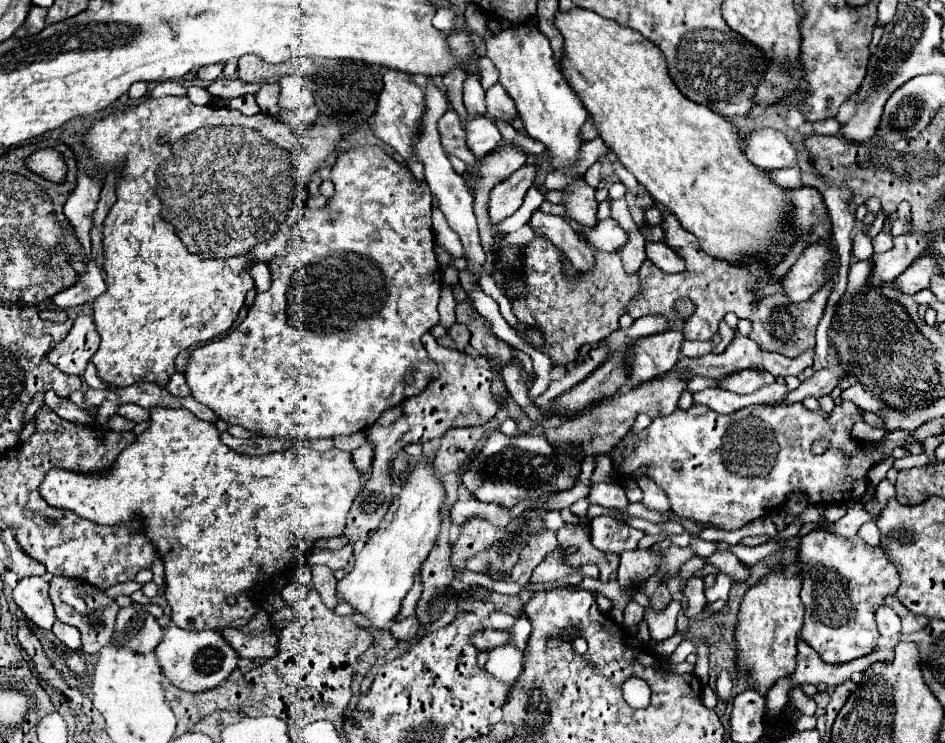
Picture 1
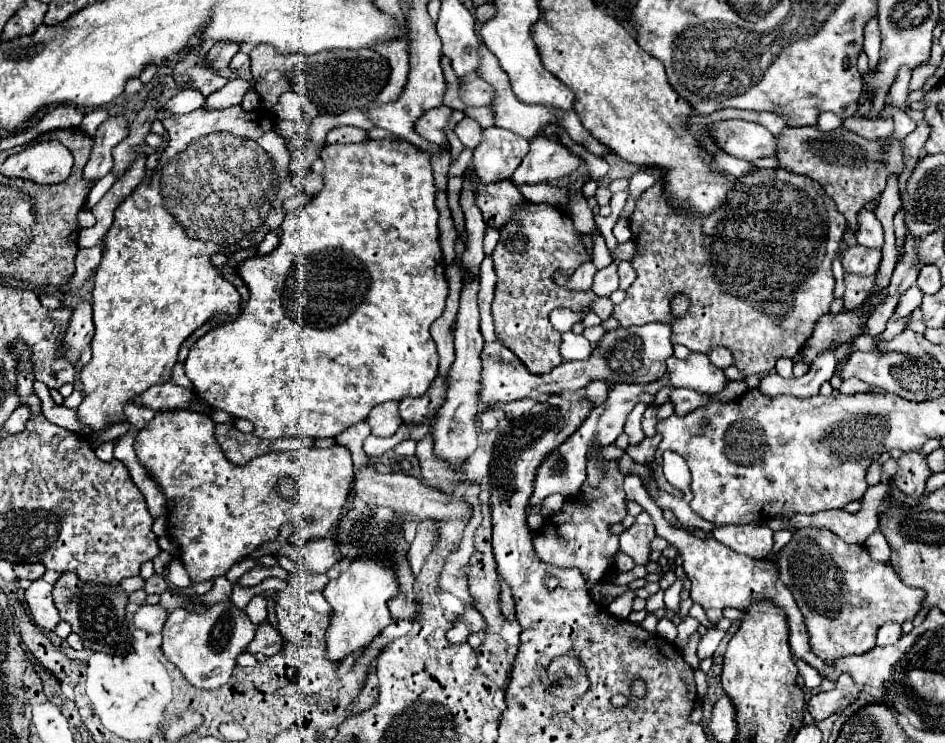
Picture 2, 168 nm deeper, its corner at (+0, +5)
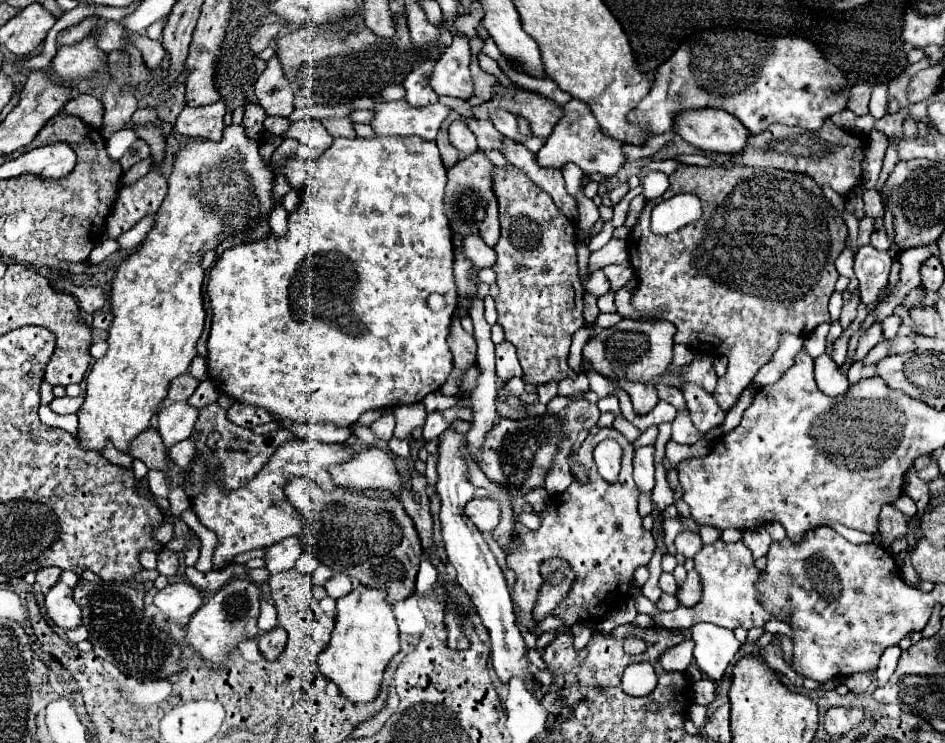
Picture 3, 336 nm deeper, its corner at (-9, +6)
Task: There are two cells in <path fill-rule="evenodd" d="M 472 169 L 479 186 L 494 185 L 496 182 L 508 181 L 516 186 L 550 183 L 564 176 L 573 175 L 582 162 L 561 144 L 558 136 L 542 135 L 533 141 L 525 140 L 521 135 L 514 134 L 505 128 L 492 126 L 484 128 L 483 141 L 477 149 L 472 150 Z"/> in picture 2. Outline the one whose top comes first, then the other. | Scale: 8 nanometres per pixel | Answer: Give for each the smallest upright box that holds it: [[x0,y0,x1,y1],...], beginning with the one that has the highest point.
[[472,126,530,186],[509,134,582,187]]

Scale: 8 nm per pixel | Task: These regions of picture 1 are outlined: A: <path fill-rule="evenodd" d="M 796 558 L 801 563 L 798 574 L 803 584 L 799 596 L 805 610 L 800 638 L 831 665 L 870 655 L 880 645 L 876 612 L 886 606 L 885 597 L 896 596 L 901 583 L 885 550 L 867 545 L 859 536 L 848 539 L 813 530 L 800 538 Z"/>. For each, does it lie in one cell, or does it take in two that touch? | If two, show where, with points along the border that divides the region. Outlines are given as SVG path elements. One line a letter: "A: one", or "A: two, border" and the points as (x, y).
A: one

